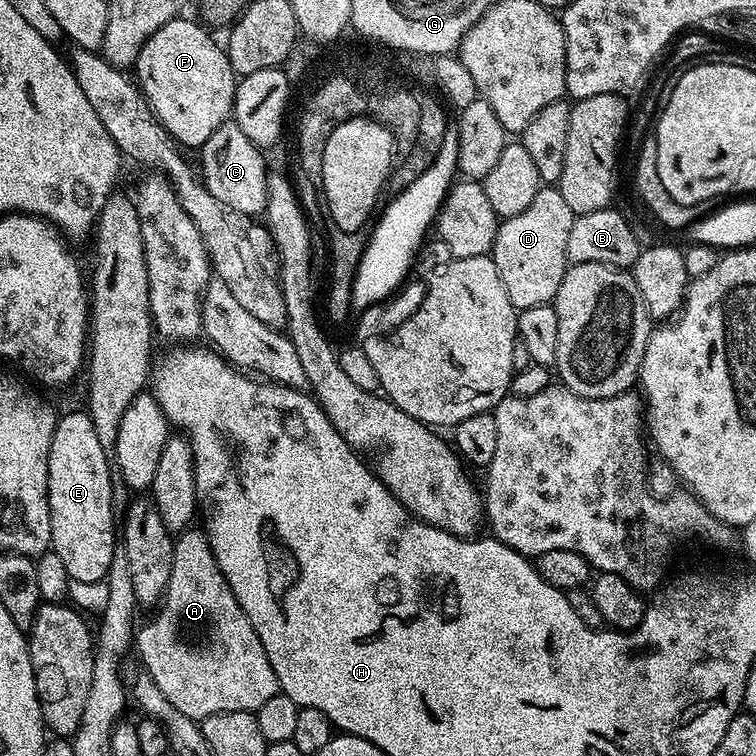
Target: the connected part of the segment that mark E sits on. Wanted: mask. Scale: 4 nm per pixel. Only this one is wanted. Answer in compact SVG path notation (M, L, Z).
M87 411L59 417L50 442L48 459L48 505L52 546L66 566L70 580L98 582L105 579L110 562L118 555L118 526L114 524L112 481L114 468L109 453L102 450L94 422Z

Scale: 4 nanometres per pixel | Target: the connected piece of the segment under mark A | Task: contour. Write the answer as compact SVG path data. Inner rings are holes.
M185 530L175 537L174 562L170 566L170 582L164 591L164 599L160 601L155 609L155 612L157 611L156 616L150 617L141 628L139 625L135 629L134 648L135 651L140 651L141 662L139 661L139 663L142 665L143 671L150 674L150 678L156 683L158 690L162 690L162 694L166 694L170 706L174 706L174 710L186 714L186 718L199 722L205 720L207 716L222 714L223 712L251 712L254 714L260 709L262 702L268 701L269 698L274 698L280 692L280 684L276 681L274 666L270 666L270 658L266 658L266 650L262 646L258 634L254 634L254 626L250 626L250 618L246 618L246 614L238 606L238 598L234 598L234 594L230 590L222 570L218 570L218 562L210 550L208 537L204 535L203 531L192 531Z

